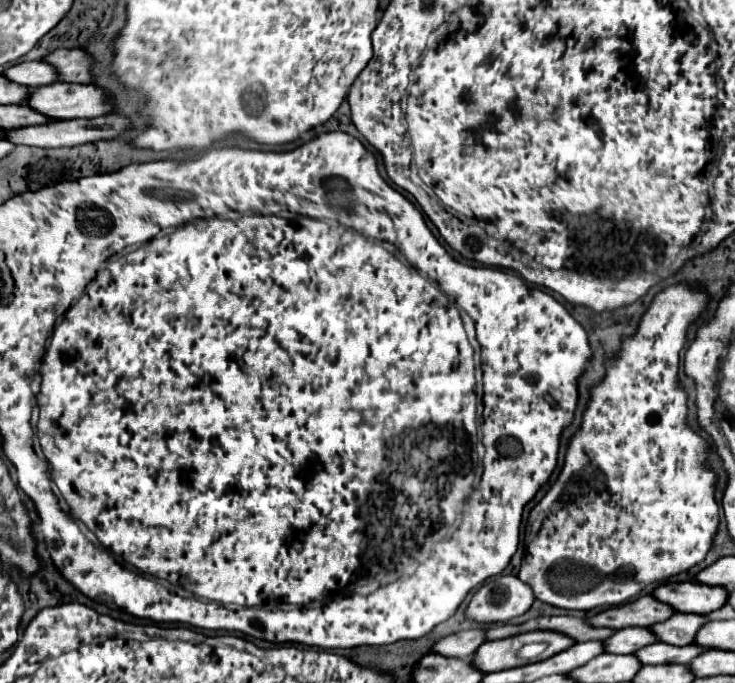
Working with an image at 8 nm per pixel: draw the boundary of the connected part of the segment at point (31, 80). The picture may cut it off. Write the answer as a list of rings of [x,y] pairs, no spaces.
[[[25,61],[25,63],[17,63],[9,69],[3,71],[3,75],[7,79],[11,79],[13,83],[19,83],[19,85],[25,85],[25,87],[43,87],[43,85],[49,85],[49,83],[55,83],[57,81],[57,71],[43,63],[43,61]]]

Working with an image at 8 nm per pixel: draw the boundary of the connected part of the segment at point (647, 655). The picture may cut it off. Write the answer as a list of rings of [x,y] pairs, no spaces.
[[[651,643],[649,647],[641,647],[637,651],[637,659],[641,659],[643,665],[663,665],[663,663],[681,663],[687,665],[691,659],[695,659],[699,653],[707,649],[701,649],[697,645],[685,645],[685,647],[673,647],[667,643]]]

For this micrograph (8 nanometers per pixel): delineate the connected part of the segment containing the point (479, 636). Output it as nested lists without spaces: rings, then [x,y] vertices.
[[[469,629],[469,631],[459,631],[453,635],[447,635],[431,647],[431,653],[443,655],[443,657],[457,657],[457,659],[473,657],[477,647],[485,641],[483,635],[485,633],[481,629]]]

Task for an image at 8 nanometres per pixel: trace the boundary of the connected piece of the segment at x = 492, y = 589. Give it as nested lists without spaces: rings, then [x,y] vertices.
[[[499,575],[473,593],[465,617],[477,623],[505,623],[529,611],[533,601],[531,587],[521,583],[519,577]]]

